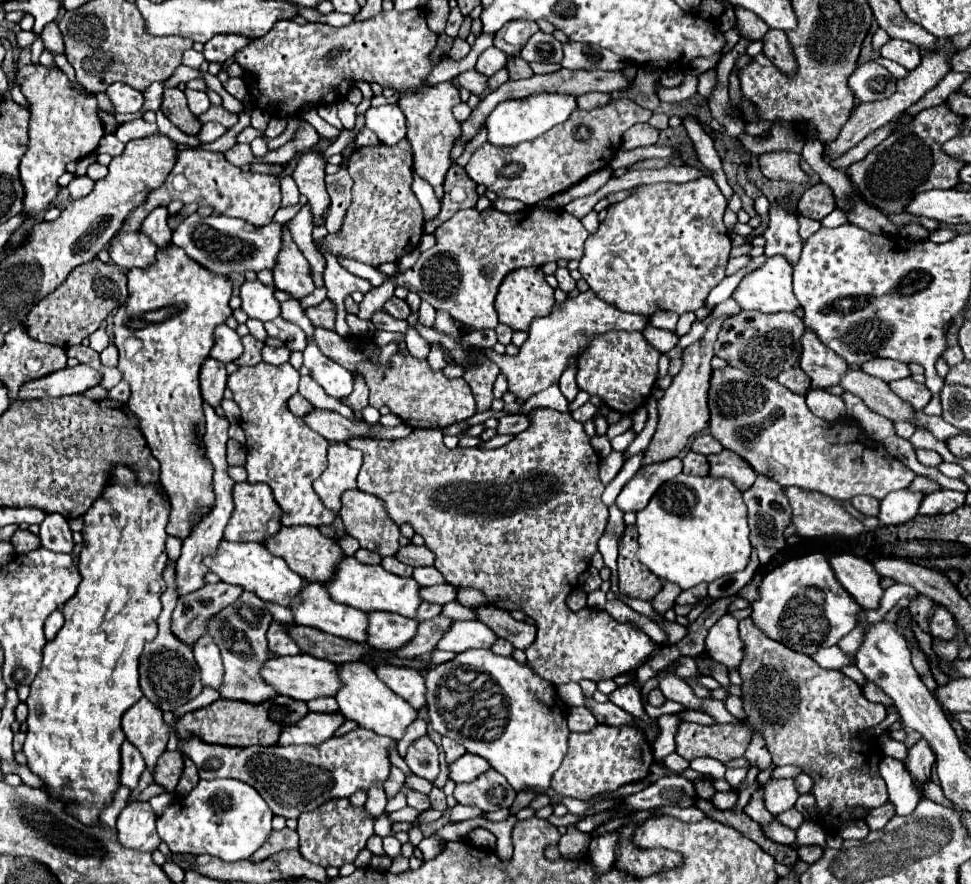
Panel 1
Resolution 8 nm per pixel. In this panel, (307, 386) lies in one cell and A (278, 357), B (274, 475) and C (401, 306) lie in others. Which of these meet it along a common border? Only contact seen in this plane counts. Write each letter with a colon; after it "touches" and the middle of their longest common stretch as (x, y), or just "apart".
A: apart
B: touches (298, 382)
C: apart

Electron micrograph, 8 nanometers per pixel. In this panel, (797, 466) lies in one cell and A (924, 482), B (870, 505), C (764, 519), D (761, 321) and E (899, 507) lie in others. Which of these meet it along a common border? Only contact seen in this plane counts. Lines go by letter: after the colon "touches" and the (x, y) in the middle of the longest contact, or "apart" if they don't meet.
A: touches (911, 481)
B: touches (865, 494)
C: touches (773, 479)
D: touches (751, 373)
E: touches (892, 491)

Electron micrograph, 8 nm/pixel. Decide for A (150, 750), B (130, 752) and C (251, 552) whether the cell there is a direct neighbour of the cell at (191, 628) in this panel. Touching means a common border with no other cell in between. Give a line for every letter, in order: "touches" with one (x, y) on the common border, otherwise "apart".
A: apart
B: apart
C: touches (234, 583)

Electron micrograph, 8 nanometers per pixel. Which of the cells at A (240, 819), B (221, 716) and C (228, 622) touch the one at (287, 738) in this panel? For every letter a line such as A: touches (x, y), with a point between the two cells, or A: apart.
A: apart
B: touches (290, 725)
C: apart

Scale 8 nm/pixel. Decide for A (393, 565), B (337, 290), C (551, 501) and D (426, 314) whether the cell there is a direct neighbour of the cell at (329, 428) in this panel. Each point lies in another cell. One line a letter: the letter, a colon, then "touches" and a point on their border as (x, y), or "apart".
A: apart
B: apart
C: touches (359, 435)
D: apart

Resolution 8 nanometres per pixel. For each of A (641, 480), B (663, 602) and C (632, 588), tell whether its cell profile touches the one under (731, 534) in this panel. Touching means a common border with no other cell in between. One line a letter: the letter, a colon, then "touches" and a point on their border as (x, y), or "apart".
A: touches (657, 490)
B: touches (674, 583)
C: touches (641, 561)

